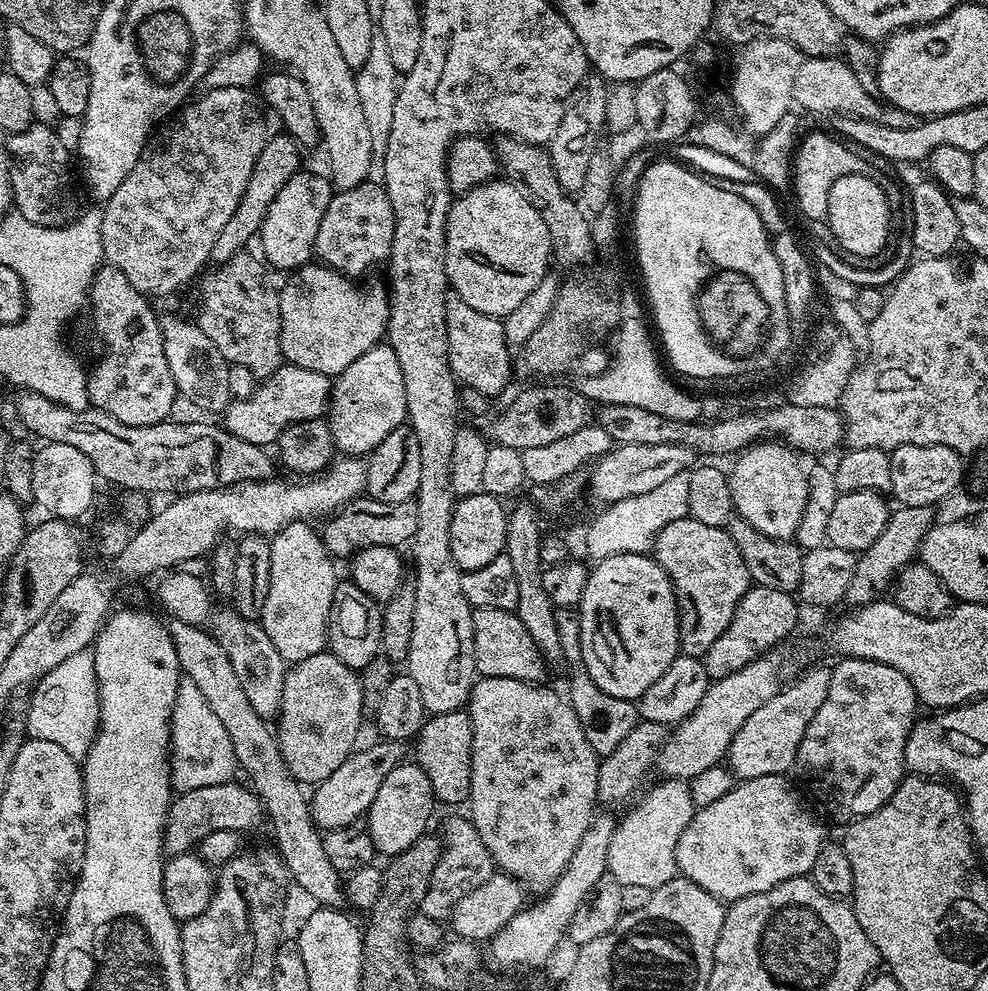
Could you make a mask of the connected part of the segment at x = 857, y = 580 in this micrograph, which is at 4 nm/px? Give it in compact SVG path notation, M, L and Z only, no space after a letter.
M900 506L889 515L882 534L874 538L865 552L859 553L854 566L854 578L850 578L850 586L844 595L844 600L852 603L849 605L870 604L891 589L898 573L917 559L920 543L934 523L932 512L929 506Z

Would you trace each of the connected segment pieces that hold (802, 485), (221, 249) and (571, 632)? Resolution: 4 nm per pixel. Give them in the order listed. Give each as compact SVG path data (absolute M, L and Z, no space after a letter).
M767 440L737 455L733 468L730 468L735 513L768 537L791 539L801 521L808 497L808 475L799 459L801 457L788 445Z
M269 135L268 141L262 146L262 154L258 154L258 162L254 162L254 170L250 170L250 182L246 182L246 190L238 202L238 210L230 214L230 222L222 226L222 231L214 242L211 258L213 265L224 264L231 256L245 251L251 240L253 243L257 239L262 222L266 218L266 210L270 210L270 202L274 202L278 190L282 190L282 186L290 182L294 173L301 171L300 155L302 155L302 149L291 136Z
M556 608L556 621L564 651L564 664L572 671L572 681L568 684L568 692L566 691L567 699L582 726L582 734L586 734L586 742L590 742L597 757L609 756L626 739L626 734L634 730L638 722L637 705L631 700L614 698L606 694L606 690L598 690L598 686L594 686L594 678L590 678L590 674L584 668L579 615L570 608Z

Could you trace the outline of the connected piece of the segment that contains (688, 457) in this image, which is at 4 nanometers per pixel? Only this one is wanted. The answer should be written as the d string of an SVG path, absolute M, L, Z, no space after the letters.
M616 444L606 455L595 461L591 476L586 482L587 495L597 500L597 505L616 504L619 500L634 498L638 494L650 494L657 486L670 482L670 478L685 475L693 467L694 453L681 444Z

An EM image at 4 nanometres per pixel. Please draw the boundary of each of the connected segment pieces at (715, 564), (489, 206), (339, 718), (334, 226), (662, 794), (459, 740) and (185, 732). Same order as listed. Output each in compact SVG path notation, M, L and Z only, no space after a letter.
M686 515L678 522L670 522L656 536L654 558L672 579L676 605L680 611L680 650L686 656L703 658L710 646L730 626L736 607L753 587L750 570L738 554L732 535L722 528L705 526Z
M488 180L469 192L459 193L458 198L452 201L452 209L448 211L444 231L446 274L451 291L460 296L466 306L474 306L474 310L497 318L508 316L510 310L525 301L538 282L549 275L548 260L553 259L550 234L546 230L546 222L542 222L542 214L538 214L523 187L509 180Z
M327 650L295 661L284 673L278 717L280 749L290 774L304 786L315 786L330 778L357 747L360 719L365 716L360 677L353 669Z
M367 182L353 188L341 188L330 198L322 226L318 226L315 255L319 263L336 269L343 276L360 278L367 268L383 265L392 252L394 210L383 184Z
M667 778L661 779L659 781L661 784L656 784L652 789L649 787L647 792L636 802L631 805L623 813L624 817L619 817L616 829L614 830L614 834L610 838L610 854L608 855L608 871L610 874L614 874L614 878L618 878L618 882L623 884L624 886L648 886L653 890L657 888L661 888L663 884L666 882L670 882L674 879L674 873L677 871L676 867L676 847L678 846L678 840L682 838L682 832L686 830L686 826L690 822L690 818L692 817L692 813L694 811L694 805L692 799L690 798L690 790L688 789L688 781L687 780L669 780Z
M467 711L429 715L420 728L420 735L415 737L414 760L426 770L426 778L430 778L430 786L441 805L463 805L470 794L472 765L472 723Z
M187 678L181 679L178 698L172 711L172 786L177 793L198 790L198 786L227 784L237 775L238 765L234 746L222 726L221 719L210 710L198 686Z

